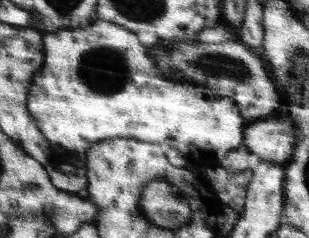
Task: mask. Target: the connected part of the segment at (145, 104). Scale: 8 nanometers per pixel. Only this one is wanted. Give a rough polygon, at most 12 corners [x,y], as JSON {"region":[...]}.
{"region":[[129,28],[46,33],[28,108],[54,151],[132,138],[219,162],[230,96],[168,81]]}

